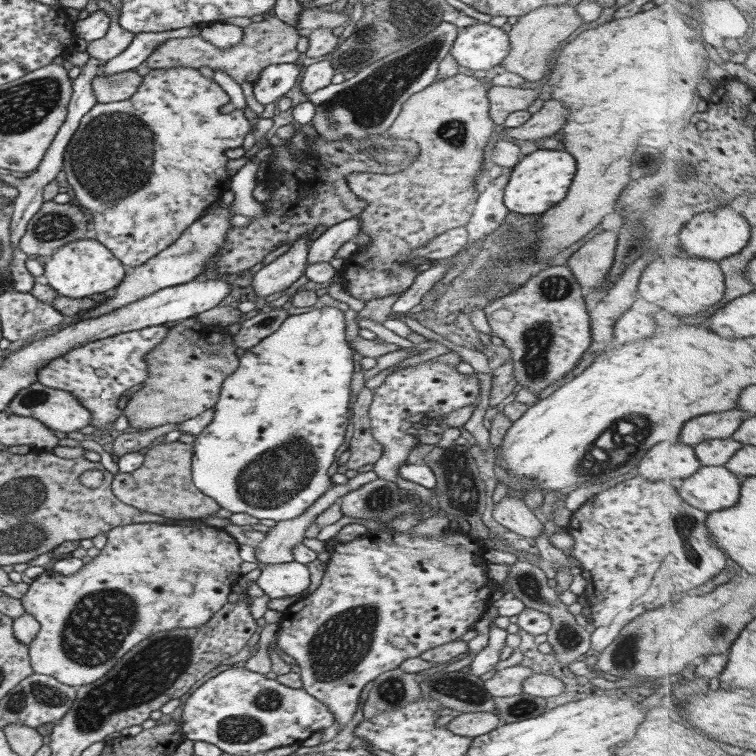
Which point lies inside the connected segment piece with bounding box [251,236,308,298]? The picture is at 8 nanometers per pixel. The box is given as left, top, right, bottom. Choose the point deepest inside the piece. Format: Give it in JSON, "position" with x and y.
{"position":[281,272]}

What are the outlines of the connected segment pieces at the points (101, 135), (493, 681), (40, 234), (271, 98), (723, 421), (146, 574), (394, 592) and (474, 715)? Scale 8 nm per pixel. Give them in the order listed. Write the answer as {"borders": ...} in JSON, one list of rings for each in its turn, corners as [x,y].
{"borders":[[[[151,69],[149,73],[141,76],[141,84],[131,96],[125,100],[105,104],[96,102],[95,106],[81,117],[77,130],[72,134],[65,148],[62,170],[65,172],[65,180],[75,193],[75,199],[84,209],[87,208],[91,212],[94,222],[91,236],[107,247],[107,250],[126,268],[139,266],[151,257],[155,257],[157,253],[171,245],[191,223],[195,222],[206,208],[219,201],[222,194],[230,190],[230,177],[225,170],[225,164],[228,161],[226,152],[242,146],[243,139],[250,132],[250,126],[243,112],[235,108],[228,109],[229,104],[229,96],[223,92],[223,89],[219,88],[211,78],[202,76],[194,69]]],[[[514,665],[495,671],[494,676],[485,682],[487,693],[492,697],[508,697],[521,693],[522,683],[532,676],[533,670]]],[[[51,200],[44,201],[40,210],[28,220],[26,230],[19,239],[18,248],[28,256],[51,256],[60,246],[87,238],[89,231],[85,228],[85,222],[83,209],[69,203],[58,204]]],[[[295,63],[271,64],[253,80],[252,93],[261,105],[271,104],[291,90],[299,76]]],[[[738,406],[736,409],[727,412],[699,416],[699,418],[695,418],[685,425],[681,443],[689,444],[695,448],[703,440],[731,438],[747,417],[750,417],[750,413],[740,410]]],[[[133,523],[117,526],[108,530],[106,545],[99,550],[99,554],[93,557],[89,562],[83,563],[81,568],[73,575],[61,575],[51,570],[44,571],[36,576],[33,581],[28,584],[28,589],[19,601],[24,611],[35,617],[39,621],[39,630],[35,633],[35,637],[29,643],[27,654],[29,655],[29,664],[32,672],[49,676],[57,683],[71,685],[72,687],[80,687],[84,684],[93,684],[95,680],[101,679],[109,669],[119,662],[119,658],[135,647],[143,638],[151,636],[163,630],[173,630],[173,628],[197,628],[201,624],[205,624],[211,616],[215,614],[227,602],[227,594],[231,591],[231,587],[240,580],[242,574],[239,572],[239,564],[242,560],[239,556],[239,548],[237,542],[223,530],[213,526],[207,526],[200,523],[197,526],[180,526],[165,525],[158,523]]],[[[384,529],[370,532],[364,537],[351,540],[351,542],[332,544],[326,548],[329,558],[324,564],[320,585],[312,593],[299,598],[282,612],[279,620],[279,631],[275,637],[276,646],[283,654],[287,654],[295,660],[296,670],[301,683],[303,683],[301,688],[329,709],[329,712],[333,714],[333,722],[339,724],[338,730],[345,728],[345,724],[351,720],[353,712],[357,710],[360,690],[379,674],[397,668],[403,660],[418,657],[421,652],[425,652],[429,648],[435,648],[435,646],[459,639],[467,630],[473,628],[473,624],[486,612],[490,602],[489,596],[497,584],[487,577],[486,564],[488,562],[481,557],[485,549],[482,549],[481,542],[477,540],[467,540],[463,536],[458,536],[457,531],[451,529],[444,531],[438,538],[417,538],[413,533],[407,531],[394,532]]],[[[488,709],[473,712],[459,711],[459,714],[451,718],[444,726],[457,736],[472,739],[497,728],[500,724],[500,718]]]]}

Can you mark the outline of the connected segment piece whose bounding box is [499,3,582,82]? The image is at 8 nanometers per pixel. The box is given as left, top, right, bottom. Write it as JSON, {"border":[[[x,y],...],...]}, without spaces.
{"border":[[[567,3],[559,6],[542,6],[519,16],[508,32],[510,49],[499,65],[500,70],[517,74],[529,82],[545,78],[545,74],[549,72],[549,58],[557,54],[561,42],[567,40],[567,36],[571,36],[581,24],[582,20],[575,12],[575,7]]]}

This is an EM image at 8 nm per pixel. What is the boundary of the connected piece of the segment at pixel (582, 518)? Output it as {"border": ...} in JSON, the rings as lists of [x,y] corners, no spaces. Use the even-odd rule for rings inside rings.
{"border":[[[638,475],[614,485],[603,487],[601,491],[594,494],[590,499],[587,499],[577,510],[572,512],[564,529],[571,539],[573,539],[574,544],[566,553],[579,561],[579,564],[581,564],[581,578],[584,578],[585,582],[587,582],[582,596],[588,602],[589,610],[591,610],[591,624],[593,624],[594,630],[590,632],[589,648],[594,649],[595,655],[613,641],[623,625],[629,623],[631,619],[635,619],[637,615],[647,611],[647,609],[664,605],[666,602],[673,604],[680,596],[686,595],[689,590],[697,588],[697,586],[701,586],[705,582],[709,582],[713,576],[717,576],[717,574],[721,574],[721,570],[725,570],[725,567],[727,567],[727,554],[716,544],[710,528],[707,528],[709,526],[709,516],[710,513],[689,504],[679,494],[678,483],[673,481],[667,483],[661,480],[647,480]]]}

